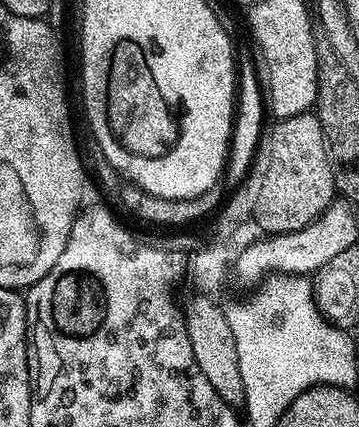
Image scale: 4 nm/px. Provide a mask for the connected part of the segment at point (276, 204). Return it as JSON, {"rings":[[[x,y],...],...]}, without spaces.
{"rings":[[[312,112],[273,121],[266,134],[266,145],[271,148],[272,155],[270,165],[262,171],[262,192],[258,192],[255,225],[260,225],[264,229],[263,233],[268,236],[298,232],[313,222],[338,194],[331,172],[331,161],[328,159],[327,144],[324,142],[322,124]]]}

